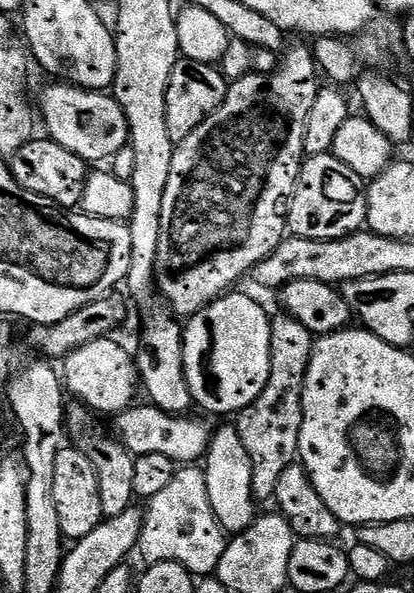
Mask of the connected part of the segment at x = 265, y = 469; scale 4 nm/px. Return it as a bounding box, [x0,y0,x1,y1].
[235,312,315,504]

